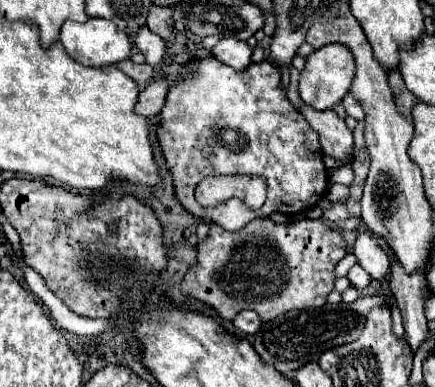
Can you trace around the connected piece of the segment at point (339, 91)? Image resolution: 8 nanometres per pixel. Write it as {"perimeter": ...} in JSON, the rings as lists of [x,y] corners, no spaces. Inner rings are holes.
{"perimeter":[[[325,45],[313,51],[311,57],[307,59],[299,79],[299,95],[303,103],[309,105],[311,109],[327,111],[327,109],[333,109],[349,93],[353,77],[355,77],[355,61],[351,51],[345,49],[343,45]]]}

